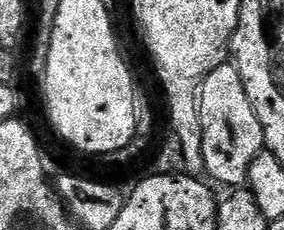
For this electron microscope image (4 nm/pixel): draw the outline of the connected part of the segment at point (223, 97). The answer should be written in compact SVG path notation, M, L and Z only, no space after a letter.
M235 62L222 64L200 87L200 120L202 121L202 157L207 178L213 184L221 183L224 189L240 189L248 182L250 165L254 165L254 157L265 150L264 130L258 121L258 113L254 113L254 105L250 105L250 97L246 97L246 85L242 85L242 77L238 73Z

